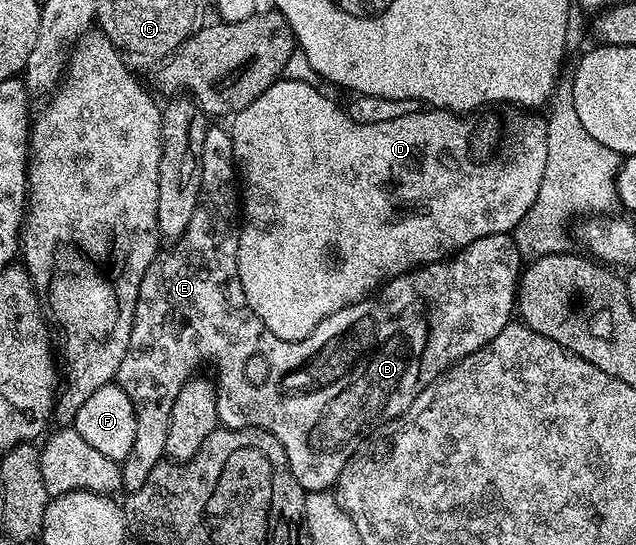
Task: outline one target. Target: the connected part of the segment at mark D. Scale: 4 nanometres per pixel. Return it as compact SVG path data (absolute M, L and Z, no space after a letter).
M279 79L275 81L272 87L268 87L268 91L264 91L264 95L260 95L260 99L248 103L248 107L244 107L244 111L235 113L232 124L229 126L234 163L237 172L240 174L240 228L238 230L238 274L240 275L240 283L244 287L247 306L255 312L260 322L264 323L272 335L288 341L299 341L306 336L312 335L312 331L316 331L318 324L324 319L328 319L328 315L336 315L336 311L344 311L344 307L365 302L371 294L381 289L386 282L391 281L394 277L404 275L410 272L411 269L432 265L436 261L447 260L451 255L459 253L464 247L476 243L476 239L484 239L488 235L510 233L517 230L518 224L528 215L532 203L536 203L536 195L540 195L540 179L544 179L544 163L548 163L545 120L541 116L538 118L538 115L531 115L529 112L519 111L514 107L506 107L501 111L482 111L477 115L459 115L448 113L445 109L427 108L422 111L426 113L406 113L403 117L390 117L387 121L353 121L332 98L325 97L318 88L317 84L309 85L299 80Z

